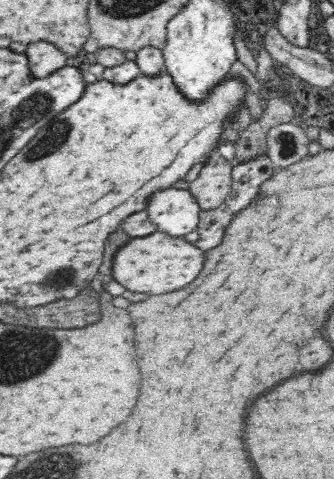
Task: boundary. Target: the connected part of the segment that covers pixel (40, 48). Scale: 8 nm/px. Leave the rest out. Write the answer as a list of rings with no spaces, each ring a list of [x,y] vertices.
[[[45,42],[31,44],[24,54],[27,57],[29,75],[33,79],[45,78],[52,72],[67,66],[65,65],[67,64],[67,55]]]

